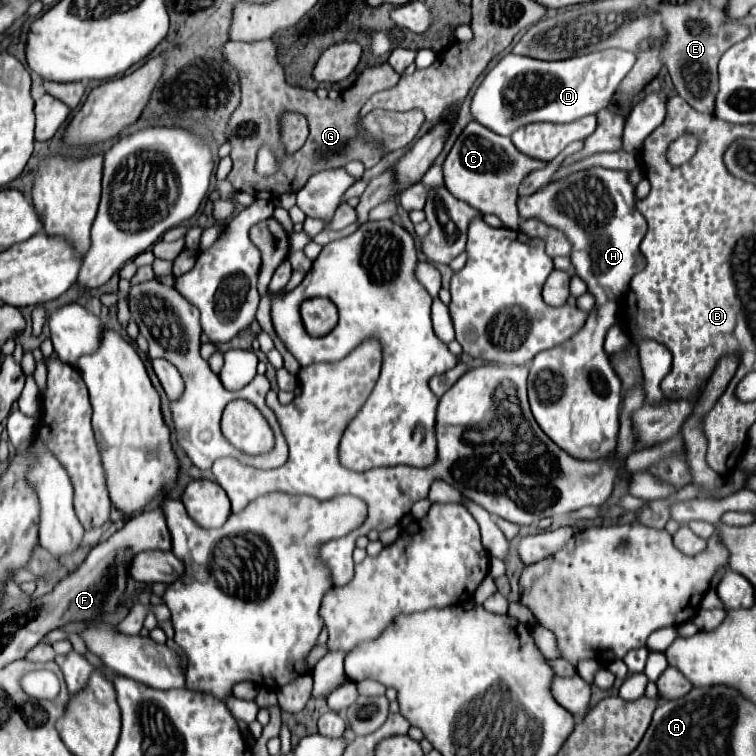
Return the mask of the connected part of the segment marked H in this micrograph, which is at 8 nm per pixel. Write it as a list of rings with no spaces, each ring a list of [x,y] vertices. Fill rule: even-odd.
[[[592,167],[550,183],[534,195],[518,197],[518,211],[522,219],[538,217],[566,233],[572,241],[570,259],[576,267],[576,275],[570,280],[570,295],[579,297],[587,291],[588,285],[588,291],[596,297],[596,305],[584,329],[568,343],[542,351],[532,361],[528,397],[534,419],[558,447],[576,459],[610,455],[618,435],[622,381],[604,353],[604,337],[618,319],[620,295],[630,287],[632,275],[646,263],[640,253],[646,219],[636,209],[634,185],[628,181],[628,171]]]

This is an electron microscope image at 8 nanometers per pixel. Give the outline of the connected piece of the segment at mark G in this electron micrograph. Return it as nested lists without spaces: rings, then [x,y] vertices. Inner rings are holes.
[[[270,39],[268,41],[252,41],[252,43],[228,41],[224,47],[224,55],[240,71],[240,77],[242,77],[242,81],[240,81],[242,103],[230,117],[230,123],[226,129],[228,141],[232,143],[230,157],[234,161],[234,167],[228,173],[228,181],[234,185],[234,189],[250,193],[256,199],[274,201],[274,197],[278,197],[282,193],[300,191],[304,187],[304,183],[308,181],[308,177],[322,169],[344,167],[350,159],[362,161],[366,169],[370,169],[378,163],[378,151],[358,139],[356,123],[358,123],[358,113],[360,113],[362,105],[376,91],[390,89],[398,83],[400,75],[388,63],[366,69],[364,73],[360,73],[360,77],[356,79],[356,83],[350,89],[342,91],[336,101],[330,101],[330,99],[318,99],[316,93],[286,83],[284,67],[278,59],[278,47]],[[282,113],[300,113],[308,119],[308,125],[310,125],[310,135],[308,135],[304,147],[298,149],[294,155],[286,155],[286,149],[280,143]],[[264,143],[270,143],[274,147],[276,155],[280,155],[280,171],[270,179],[258,177],[254,171],[258,147]]]

